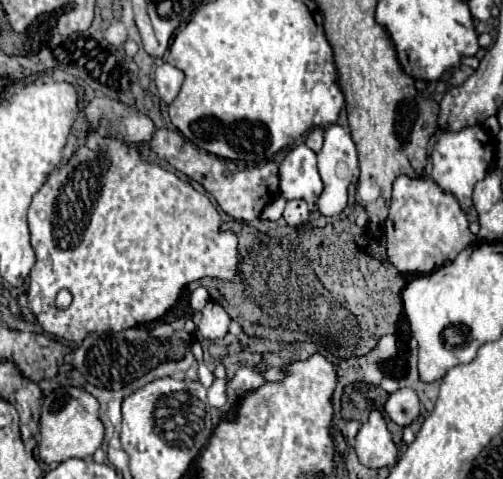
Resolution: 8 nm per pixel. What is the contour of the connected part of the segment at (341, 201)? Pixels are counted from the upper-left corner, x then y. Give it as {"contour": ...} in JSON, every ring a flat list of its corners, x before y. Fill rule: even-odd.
{"contour":[[330,124,328,130,324,132,324,146,318,152,318,170,324,180,324,192,318,198,318,210,324,216,334,216,340,214,346,208,348,202,348,184,352,182,352,168,358,166,358,154,356,154,356,144,352,142,352,136,348,128,342,128,340,124]]}

